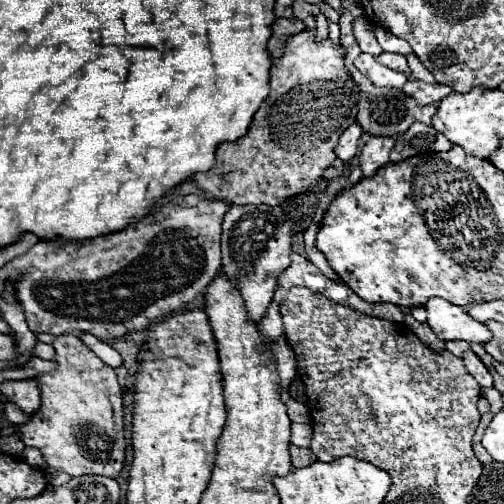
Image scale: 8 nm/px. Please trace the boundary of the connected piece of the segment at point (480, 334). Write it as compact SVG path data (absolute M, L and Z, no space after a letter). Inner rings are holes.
M432 298L424 308L428 312L428 326L444 342L466 340L470 344L486 344L488 338L492 338L484 324L468 318L464 308L454 306L442 298Z

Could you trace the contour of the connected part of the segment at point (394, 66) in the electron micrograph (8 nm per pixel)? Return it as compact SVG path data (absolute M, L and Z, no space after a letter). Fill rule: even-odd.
M382 52L378 58L376 58L382 66L390 68L390 70L396 70L396 72L402 72L406 76L410 76L410 68L408 68L408 62L404 56L400 54L388 54L388 52Z

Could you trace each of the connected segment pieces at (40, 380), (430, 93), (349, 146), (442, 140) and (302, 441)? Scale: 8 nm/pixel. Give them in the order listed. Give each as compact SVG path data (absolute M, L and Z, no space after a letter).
M62 334L56 336L52 342L56 350L56 364L58 368L52 372L44 372L34 376L42 404L34 418L26 424L20 424L20 440L26 446L34 446L40 450L42 458L50 468L64 470L70 476L84 476L84 474L100 474L108 478L118 478L122 466L124 466L124 410L122 410L122 388L118 384L116 372L104 364L78 336L74 334Z
M408 80L404 84L404 92L410 94L418 104L434 104L440 102L444 96L452 94L452 88L438 82L420 82L420 80Z
M352 124L342 136L340 136L340 142L336 146L336 156L344 162L352 160L356 156L356 150L358 150L358 140L362 136L362 128L358 124Z
M412 124L408 132L396 136L390 160L392 162L402 162L406 158L412 158L416 154L426 154L426 152L446 152L452 150L452 142L438 130L426 124Z
M292 424L292 444L308 448L312 440L312 424Z

